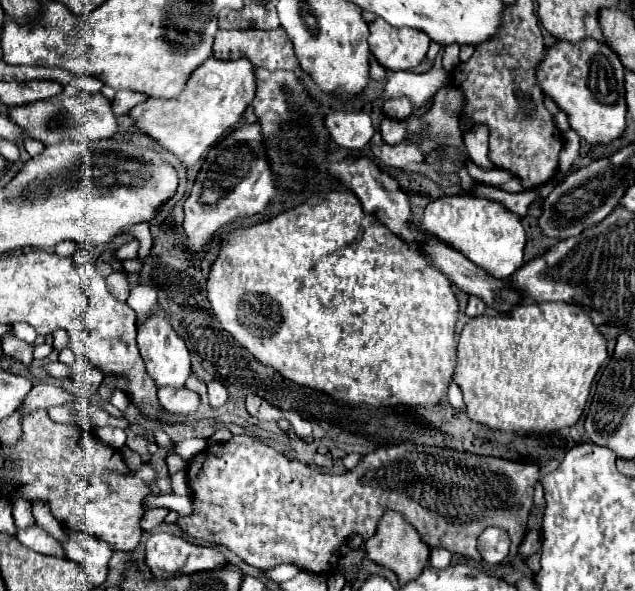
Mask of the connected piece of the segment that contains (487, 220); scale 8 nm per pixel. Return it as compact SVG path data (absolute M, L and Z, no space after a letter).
M443 196L427 204L423 226L495 278L507 280L523 266L525 230L519 216L509 212L501 202L473 196Z

